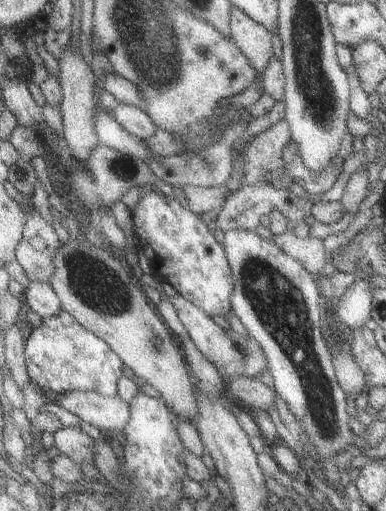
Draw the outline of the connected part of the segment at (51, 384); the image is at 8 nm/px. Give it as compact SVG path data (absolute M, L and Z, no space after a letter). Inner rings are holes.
M66 310L43 320L42 325L34 329L26 345L26 363L33 382L51 399L74 390L94 390L103 396L119 396L126 366L121 355L107 341L87 330Z

